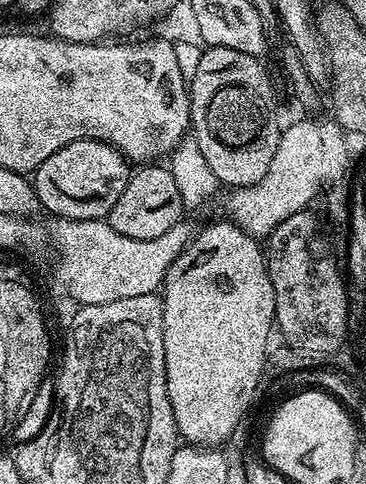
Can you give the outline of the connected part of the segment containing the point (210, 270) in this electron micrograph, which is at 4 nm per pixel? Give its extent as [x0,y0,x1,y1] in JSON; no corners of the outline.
[162,221,276,448]

